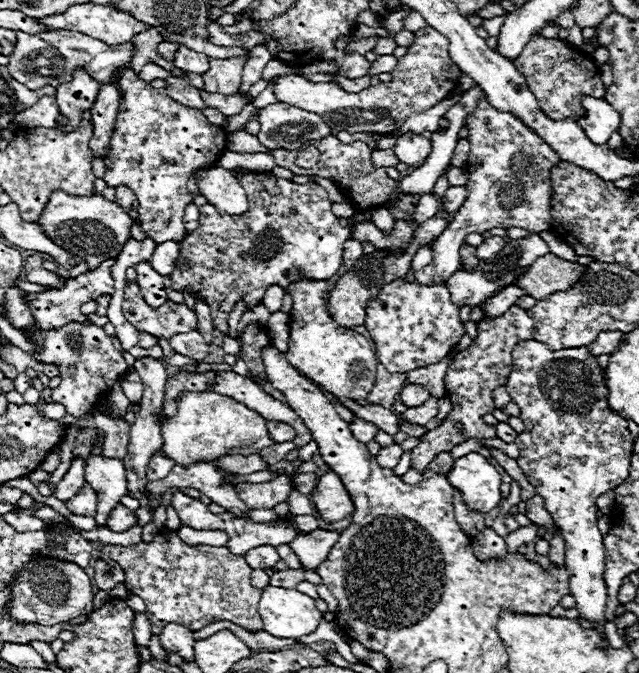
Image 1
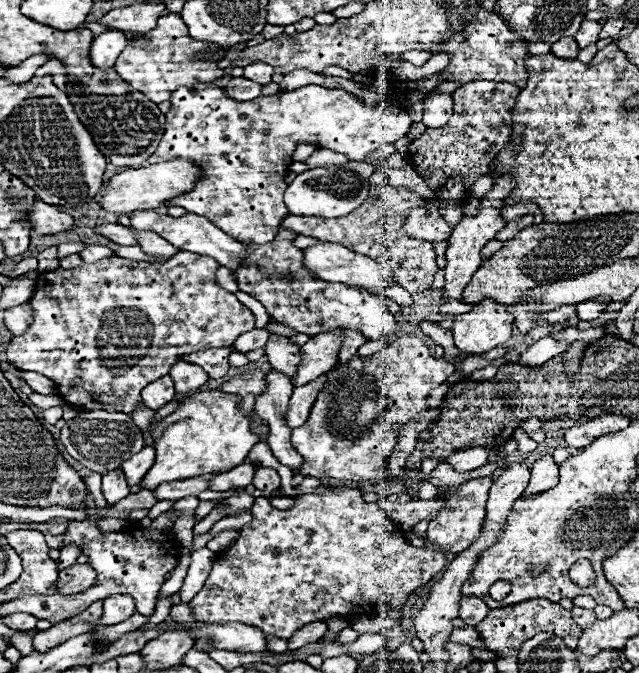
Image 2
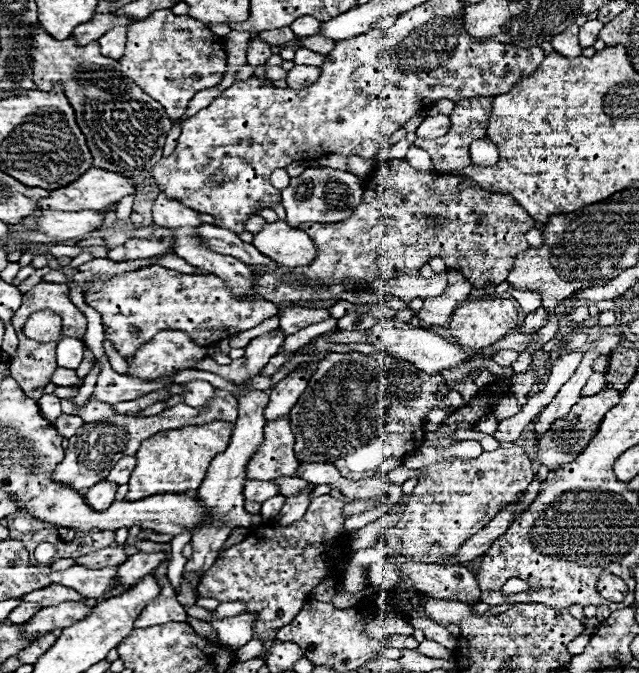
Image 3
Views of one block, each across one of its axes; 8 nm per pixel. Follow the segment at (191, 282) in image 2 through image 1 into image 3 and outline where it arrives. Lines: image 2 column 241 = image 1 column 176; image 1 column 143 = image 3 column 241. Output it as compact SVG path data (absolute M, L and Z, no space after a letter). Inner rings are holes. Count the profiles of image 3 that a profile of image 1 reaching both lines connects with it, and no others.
M148 266L136 272L104 278L104 286L98 292L86 294L88 306L100 310L104 336L114 348L130 358L138 346L154 338L160 330L184 330L200 346L218 344L224 338L250 330L264 320L276 316L276 304L264 298L236 298L222 278L214 274L194 276L168 270L164 266Z

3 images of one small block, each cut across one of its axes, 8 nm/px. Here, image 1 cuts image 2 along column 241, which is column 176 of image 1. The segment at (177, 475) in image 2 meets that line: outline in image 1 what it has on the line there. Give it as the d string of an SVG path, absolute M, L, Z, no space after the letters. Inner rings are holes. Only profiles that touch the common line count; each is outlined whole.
M184 392L178 396L178 410L174 418L160 422L164 446L162 454L174 460L178 466L192 466L198 462L210 462L226 454L258 454L260 450L274 444L268 436L266 420L246 408L244 404L216 394L216 392Z

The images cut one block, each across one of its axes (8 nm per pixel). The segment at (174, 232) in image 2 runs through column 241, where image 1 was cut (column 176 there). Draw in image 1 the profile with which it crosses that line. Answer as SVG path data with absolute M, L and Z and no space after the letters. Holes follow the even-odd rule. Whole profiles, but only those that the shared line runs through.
M162 242L156 246L152 258L150 258L150 264L152 268L158 272L158 274L172 274L174 272L174 266L178 262L178 254L180 254L180 244L178 242Z

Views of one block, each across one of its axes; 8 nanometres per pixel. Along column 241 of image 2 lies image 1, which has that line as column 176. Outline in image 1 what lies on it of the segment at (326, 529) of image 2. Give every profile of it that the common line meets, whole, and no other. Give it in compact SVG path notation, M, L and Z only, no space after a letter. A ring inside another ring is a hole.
M164 530L164 532L156 534L154 540L148 542L148 544L140 542L140 544L128 546L128 548L104 544L100 558L102 558L102 560L114 558L114 560L120 564L120 568L122 568L124 574L126 574L126 588L128 588L128 592L140 596L140 598L146 602L146 616L148 616L148 620L150 620L150 624L152 624L152 634L160 634L162 628L164 628L166 624L170 624L170 622L184 624L184 626L188 626L190 630L200 630L200 628L204 628L204 626L208 626L208 624L212 624L212 622L220 622L220 620L230 620L230 622L234 622L234 624L238 624L238 626L242 626L242 628L246 628L246 630L250 630L250 632L260 632L260 630L262 630L262 618L260 618L260 614L258 614L258 602L260 602L260 598L262 598L262 590L251 585L250 572L252 572L252 568L246 564L246 560L240 558L240 556L234 556L226 546L220 546L220 548L214 548L214 546L186 546L186 544L178 538L178 532L168 532L168 530Z

